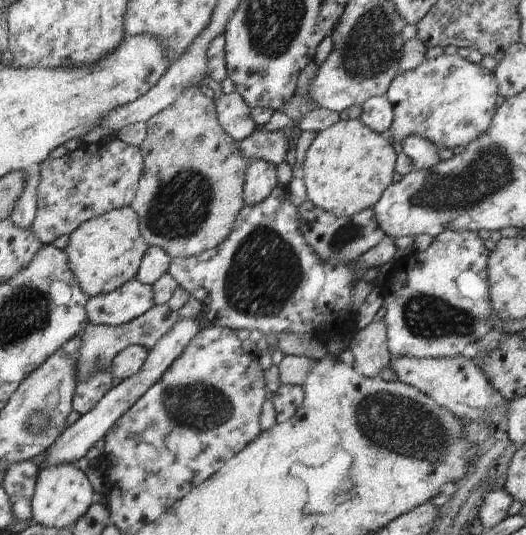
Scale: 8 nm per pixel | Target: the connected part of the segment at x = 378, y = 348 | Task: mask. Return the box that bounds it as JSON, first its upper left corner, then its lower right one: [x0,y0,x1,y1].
[348,314,391,379]

